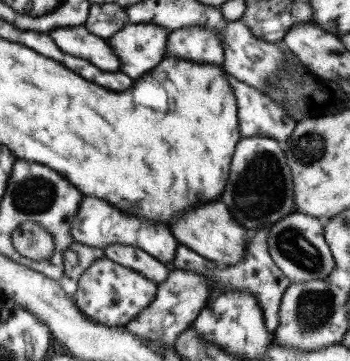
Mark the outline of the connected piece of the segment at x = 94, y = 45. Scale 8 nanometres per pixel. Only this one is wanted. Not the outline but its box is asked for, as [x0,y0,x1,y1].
[50,26,120,72]

